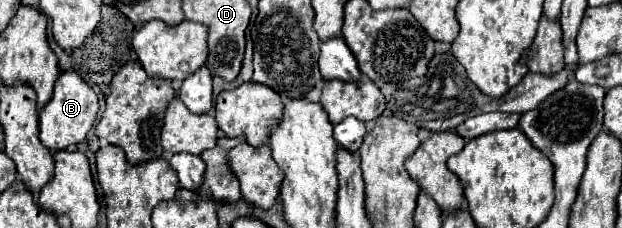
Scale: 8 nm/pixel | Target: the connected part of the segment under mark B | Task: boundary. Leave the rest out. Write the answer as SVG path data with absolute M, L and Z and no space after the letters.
M66 70L64 74L58 76L52 98L40 110L40 140L42 140L42 144L52 152L76 148L76 144L82 142L86 138L88 130L94 126L96 114L98 114L96 92L80 78L78 72Z

